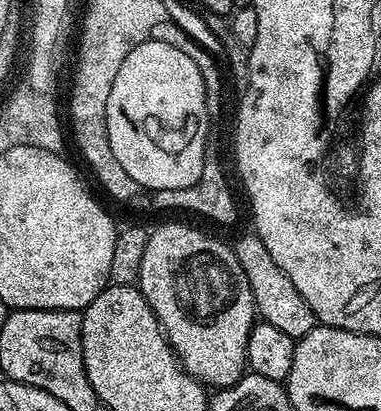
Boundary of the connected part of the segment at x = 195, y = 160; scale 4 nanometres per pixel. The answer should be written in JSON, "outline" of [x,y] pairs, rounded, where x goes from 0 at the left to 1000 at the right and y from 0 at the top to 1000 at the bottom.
{"outline":[[[388,95],[383,105],[354,109],[344,129],[333,129],[333,141],[323,148],[323,161],[312,168],[299,202],[291,207],[291,236],[281,236],[281,331],[291,348],[291,365],[302,372],[312,401],[323,401],[325,416],[344,428],[352,440],[365,440],[365,450],[383,467],[404,470],[417,462],[438,460],[488,460],[491,453],[512,450],[535,421],[538,380],[543,360],[538,345],[549,338],[549,268],[551,253],[535,221],[533,187],[522,187],[522,165],[512,161],[512,148],[501,139],[488,139],[470,119],[438,109],[428,100]]]}

